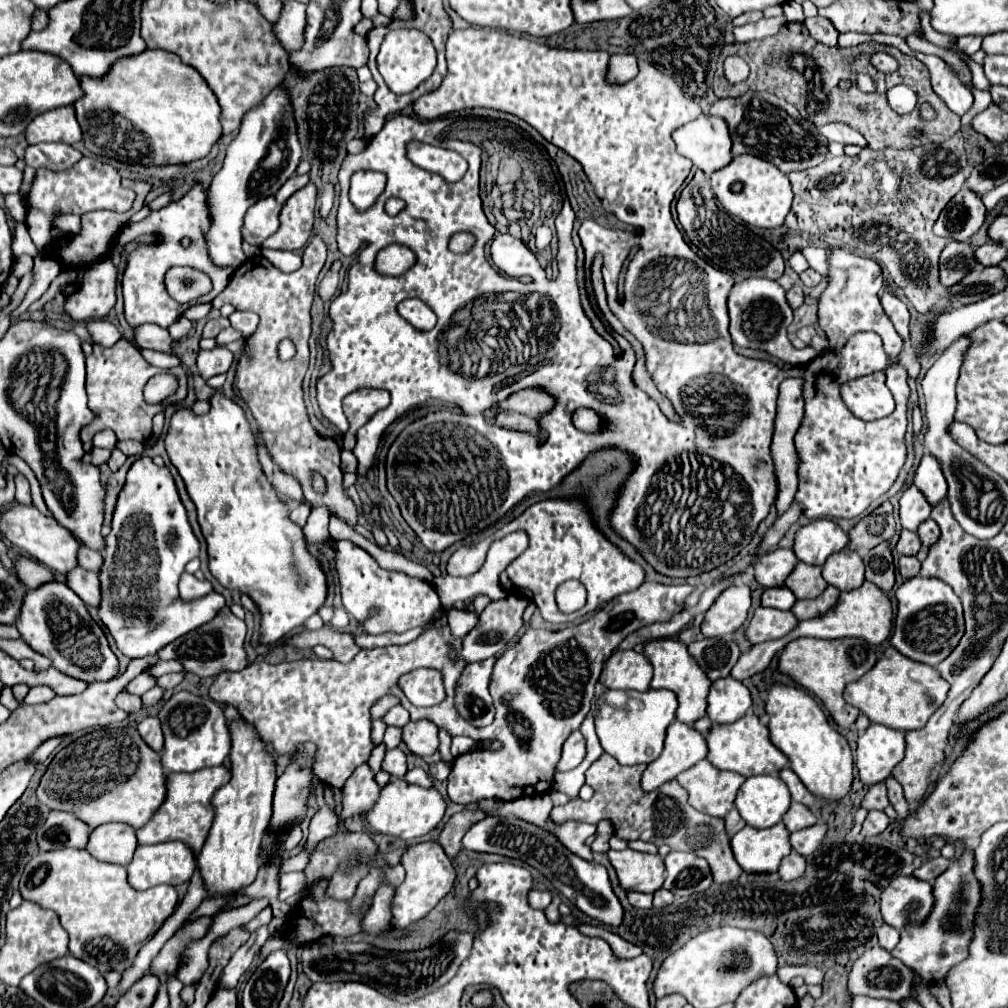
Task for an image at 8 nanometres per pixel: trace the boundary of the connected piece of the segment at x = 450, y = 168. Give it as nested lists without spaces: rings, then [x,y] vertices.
[[[416,140],[406,144],[406,152],[408,152],[408,160],[412,160],[418,168],[440,174],[446,182],[460,180],[468,168],[468,164],[460,154],[446,148],[422,144]]]

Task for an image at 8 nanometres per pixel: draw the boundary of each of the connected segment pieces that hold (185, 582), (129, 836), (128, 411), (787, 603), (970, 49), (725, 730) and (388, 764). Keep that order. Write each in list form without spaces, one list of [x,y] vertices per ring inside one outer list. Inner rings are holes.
[[[184,572],[180,576],[180,596],[184,600],[192,600],[192,598],[200,598],[204,594],[208,594],[212,590],[212,584],[208,580],[198,580],[196,576]]]
[[[102,824],[92,830],[86,850],[100,862],[126,866],[136,850],[136,832],[128,824]]]
[[[126,338],[118,340],[114,346],[104,348],[94,344],[94,352],[86,358],[86,392],[88,392],[88,408],[96,412],[96,420],[86,424],[80,432],[84,444],[88,444],[96,432],[110,428],[116,432],[118,440],[140,440],[146,442],[152,434],[152,418],[162,412],[162,406],[152,406],[144,400],[142,388],[144,384],[158,374],[160,370],[150,366]]]
[[[786,586],[770,588],[770,590],[764,590],[764,594],[762,594],[762,604],[768,606],[768,608],[790,610],[794,602],[796,602],[796,596]]]
[[[962,36],[962,38],[958,38],[958,46],[960,46],[960,50],[964,50],[966,54],[972,56],[974,52],[980,50],[982,38],[980,36]]]
[[[746,714],[740,722],[730,722],[728,726],[712,726],[708,736],[708,760],[720,770],[732,770],[742,776],[756,776],[756,774],[778,774],[786,764],[788,758],[772,744],[770,732],[764,724],[760,724],[756,714]]]
[[[400,748],[388,750],[388,752],[386,752],[386,758],[384,758],[384,762],[382,762],[382,770],[390,772],[394,778],[404,778],[404,774],[408,772],[406,754],[404,754]]]

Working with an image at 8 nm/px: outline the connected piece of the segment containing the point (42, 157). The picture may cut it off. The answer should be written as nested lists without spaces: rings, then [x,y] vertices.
[[[60,142],[34,144],[34,146],[28,146],[24,154],[26,166],[46,168],[46,170],[68,170],[80,158],[82,154],[76,148],[72,148],[70,144],[60,144]]]

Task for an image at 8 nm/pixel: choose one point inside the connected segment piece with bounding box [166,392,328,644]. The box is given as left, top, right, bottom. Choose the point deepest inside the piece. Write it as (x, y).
(253, 545)

